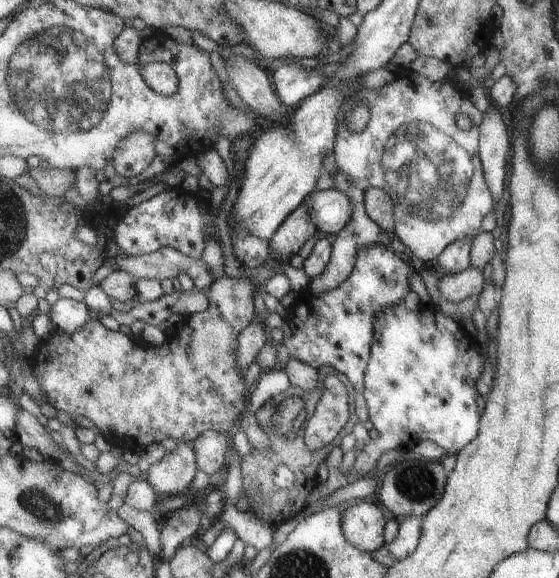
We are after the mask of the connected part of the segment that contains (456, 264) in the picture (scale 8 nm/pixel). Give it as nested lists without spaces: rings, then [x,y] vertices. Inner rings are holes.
[[[464,236],[454,240],[439,254],[433,262],[433,270],[438,276],[441,274],[455,274],[470,266],[470,242],[471,237]]]

